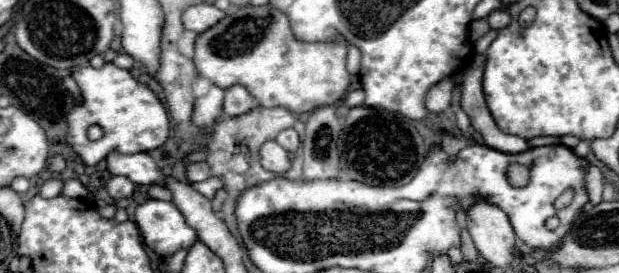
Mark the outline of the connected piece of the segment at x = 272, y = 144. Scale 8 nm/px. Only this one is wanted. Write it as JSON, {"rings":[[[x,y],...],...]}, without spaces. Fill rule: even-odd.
{"rings":[[[268,141],[260,149],[260,163],[264,169],[276,173],[276,175],[286,175],[290,171],[290,157],[284,147],[280,147],[276,141]]]}

